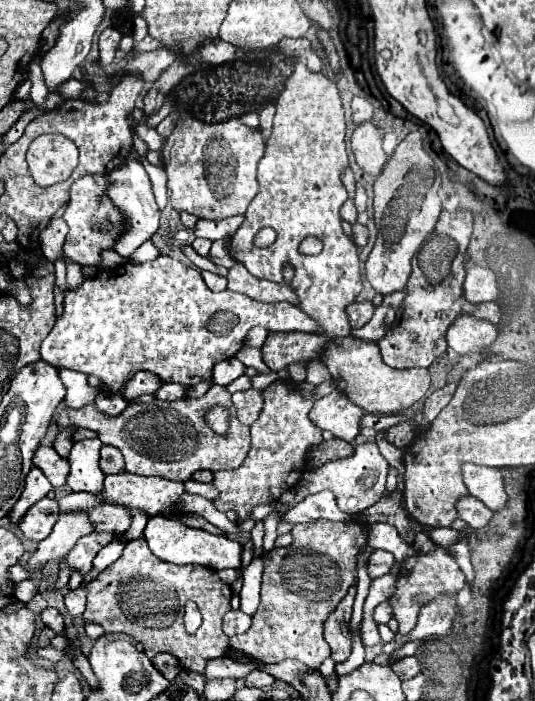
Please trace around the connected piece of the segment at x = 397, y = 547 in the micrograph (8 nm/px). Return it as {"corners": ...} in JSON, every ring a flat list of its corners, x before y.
{"corners":[[375,524,369,532,369,544,373,550,387,550,395,556,397,562,405,562,409,556,415,554,413,548,409,548,397,534,397,530,389,524]]}

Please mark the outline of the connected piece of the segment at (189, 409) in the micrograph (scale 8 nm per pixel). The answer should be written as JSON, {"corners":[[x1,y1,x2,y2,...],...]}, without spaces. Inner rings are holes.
{"corners":[[213,384,207,394,199,400,179,398,173,402,153,400,149,404,131,404,123,416,105,416,95,408,95,404,87,404,79,410,65,408,57,418,59,430,63,428,87,428,97,432,97,438,103,444,115,446,121,450,125,458,125,470,137,476,161,476,167,480,187,482,197,470,233,470,239,468,249,452,251,436,249,426,235,420,235,408,231,402,231,394,225,386],[211,406,225,406,231,412,231,428,229,436,217,436,209,426,205,426,205,410]]}

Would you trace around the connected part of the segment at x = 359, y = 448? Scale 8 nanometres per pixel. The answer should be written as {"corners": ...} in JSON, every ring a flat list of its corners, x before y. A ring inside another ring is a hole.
{"corners":[[363,442,355,446,351,458,329,462,313,472,305,470,301,476,301,490,303,494,317,494,321,490,331,490,337,498,337,504,347,514,359,514,365,508,373,506,385,494,385,480,389,474,389,462,383,458,375,442]]}

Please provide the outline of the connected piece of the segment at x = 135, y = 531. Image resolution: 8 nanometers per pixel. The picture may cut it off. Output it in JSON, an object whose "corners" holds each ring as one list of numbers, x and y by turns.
{"corners":[[123,506,123,508,125,508,125,512,127,512,129,518,131,518,131,526,129,526,129,530,125,532,125,538,127,538,127,540,135,540,137,536,143,534,143,530,145,530,145,526,147,526,147,522,149,522,149,512,145,512,145,510,141,510,141,508,131,508,131,506]]}

